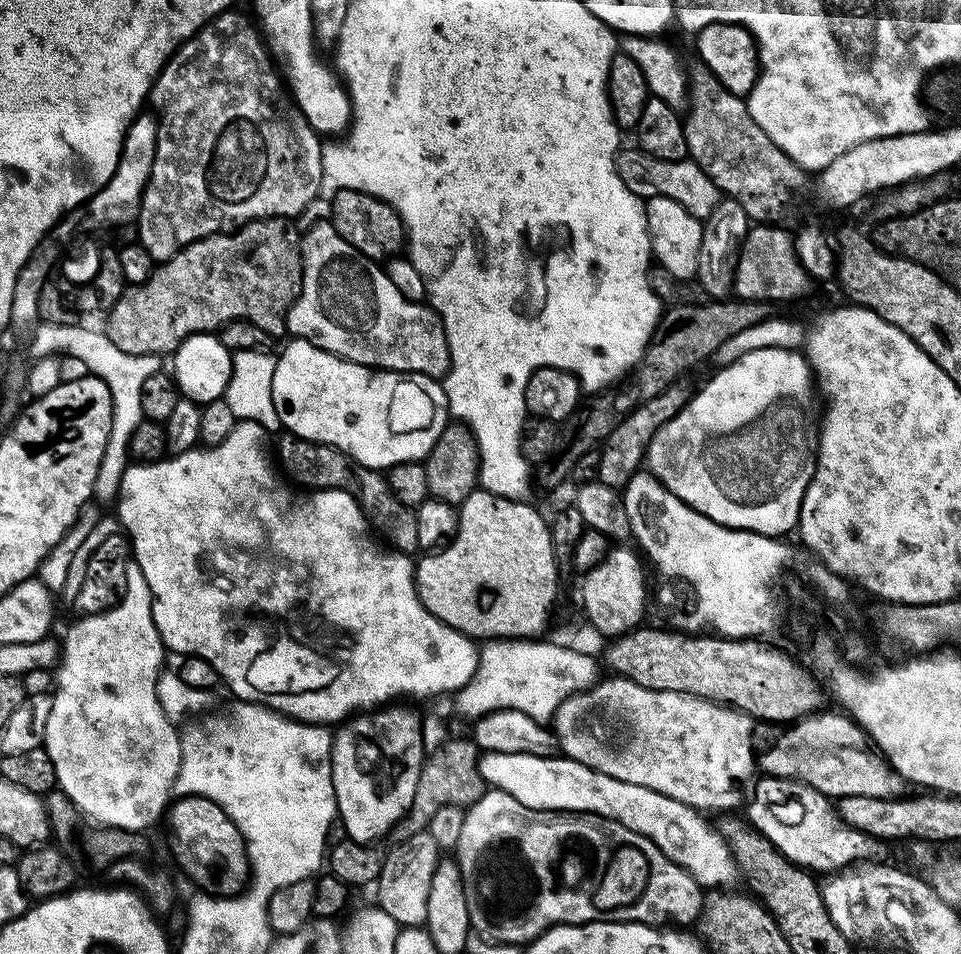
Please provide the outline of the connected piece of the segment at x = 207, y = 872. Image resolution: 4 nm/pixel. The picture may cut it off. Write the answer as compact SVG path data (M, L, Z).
M181 796L167 809L167 820L172 831L172 852L185 874L200 887L197 889L214 896L243 893L250 880L248 846L236 823L213 800L204 796Z

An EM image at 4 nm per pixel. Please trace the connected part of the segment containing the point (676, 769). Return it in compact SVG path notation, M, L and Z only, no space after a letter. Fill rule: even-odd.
M612 678L616 680L604 680L585 688L582 692L575 692L572 696L567 696L560 704L554 717L554 733L563 746L569 760L577 760L586 766L590 766L595 772L609 775L610 778L621 779L622 782L634 783L635 786L648 787L650 790L658 791L679 803L686 804L695 810L702 808L716 808L720 804L720 796L724 796L739 780L744 780L752 771L758 768L758 756L752 753L752 724L753 717L747 716L735 708L730 708L722 704L715 704L712 700L706 700L699 694L692 692L669 692L663 687L647 688L644 684L639 684L632 678Z

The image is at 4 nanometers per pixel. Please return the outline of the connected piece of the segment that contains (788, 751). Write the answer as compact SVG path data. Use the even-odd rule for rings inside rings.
M816 712L795 721L776 746L760 756L760 766L774 776L792 774L827 798L841 796L886 797L903 795L906 782L881 753L870 752L863 729L847 715ZM868 745L868 746L867 746ZM788 772L788 773L786 773Z

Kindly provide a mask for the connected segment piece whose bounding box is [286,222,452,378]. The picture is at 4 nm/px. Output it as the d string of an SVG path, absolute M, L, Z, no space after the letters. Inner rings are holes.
M331 222L316 224L304 236L302 243L302 279L300 296L288 312L286 328L293 337L307 338L322 350L389 372L421 372L424 376L442 378L448 372L452 359L447 348L446 334L439 316L431 306L407 300L394 286L387 271L377 261L362 254L346 238L336 233Z

